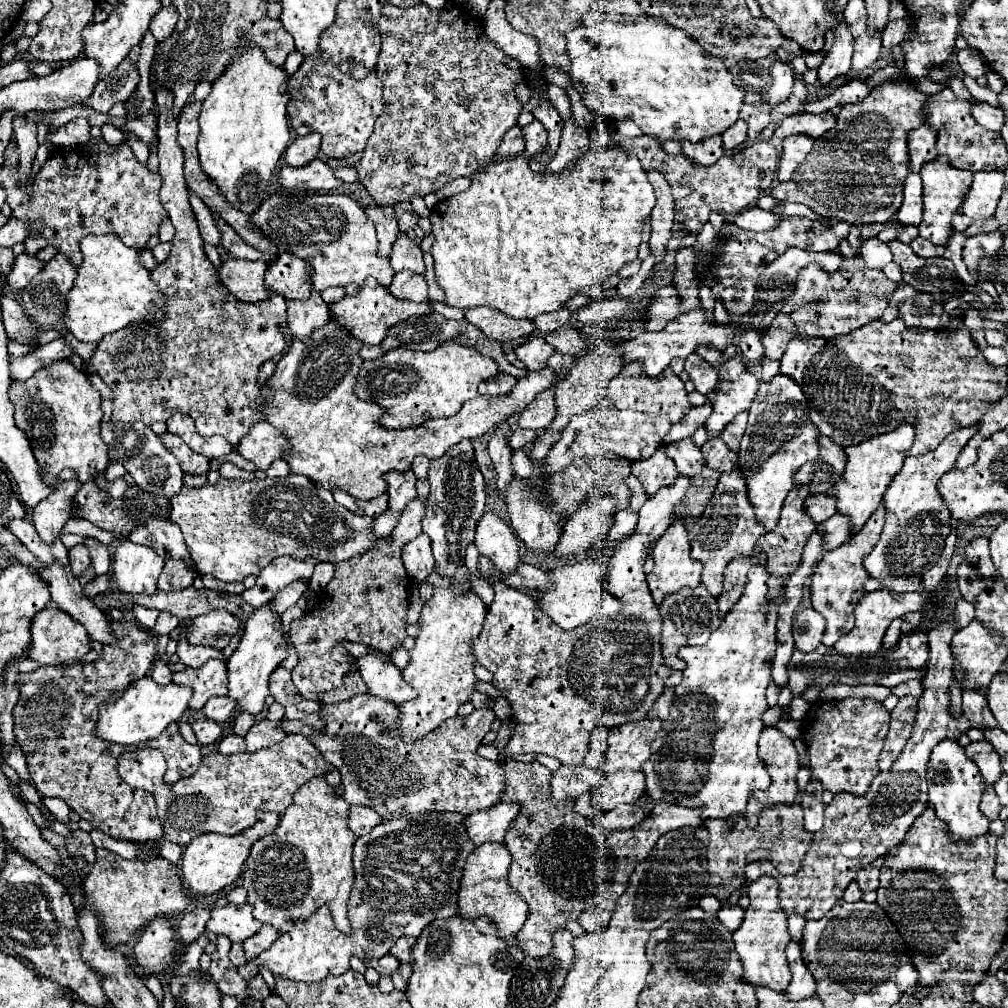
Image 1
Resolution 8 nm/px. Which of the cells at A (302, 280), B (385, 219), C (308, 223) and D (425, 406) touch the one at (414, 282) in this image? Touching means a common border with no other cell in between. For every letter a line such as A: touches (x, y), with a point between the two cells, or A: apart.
A: apart
B: apart
C: touches (391, 279)
D: apart

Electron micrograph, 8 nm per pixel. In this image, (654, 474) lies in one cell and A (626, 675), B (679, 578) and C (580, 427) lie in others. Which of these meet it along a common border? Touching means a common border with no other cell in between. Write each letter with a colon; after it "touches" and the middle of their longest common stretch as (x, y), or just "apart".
A: touches (665, 486)
B: apart
C: touches (645, 458)

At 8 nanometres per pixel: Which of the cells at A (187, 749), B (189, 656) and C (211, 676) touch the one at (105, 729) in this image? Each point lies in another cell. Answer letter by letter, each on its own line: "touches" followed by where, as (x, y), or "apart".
A: touches (159, 734)
B: apart
C: touches (190, 688)

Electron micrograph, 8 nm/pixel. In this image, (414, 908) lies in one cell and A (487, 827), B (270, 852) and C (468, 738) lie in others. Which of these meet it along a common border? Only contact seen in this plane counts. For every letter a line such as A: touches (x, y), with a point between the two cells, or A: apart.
A: touches (467, 834)
B: touches (328, 907)
C: touches (425, 815)

